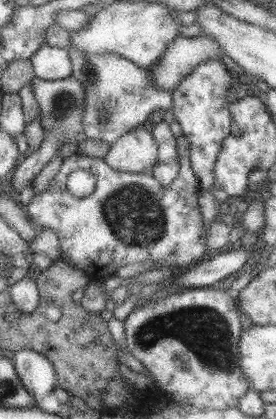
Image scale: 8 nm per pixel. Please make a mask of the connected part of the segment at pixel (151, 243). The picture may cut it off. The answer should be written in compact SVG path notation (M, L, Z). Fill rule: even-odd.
M180 135L175 139L174 148L179 155L180 168L175 179L167 188L159 188L158 182L154 181L151 171L140 174L129 172L118 172L110 168L101 158L88 158L83 154L74 153L62 160L62 165L54 179L50 182L49 188L37 194L29 205L25 206L28 216L39 227L51 228L59 235L60 258L63 262L71 264L73 268L87 274L89 280L102 280L115 274L121 266L127 264L141 263L153 264L159 262L162 268L170 267L184 269L193 266L206 254L207 242L203 235L203 220L197 205L197 198L200 194L200 185L194 173L191 171L189 159L189 144L185 136ZM79 168L89 170L95 176L94 190L91 196L76 198L67 192L65 182L67 176Z

